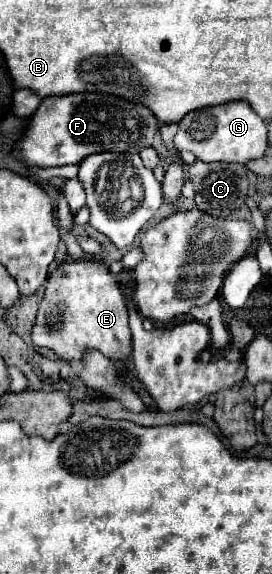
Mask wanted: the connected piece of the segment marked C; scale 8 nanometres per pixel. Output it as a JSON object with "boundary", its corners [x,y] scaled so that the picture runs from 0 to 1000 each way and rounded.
{"boundary":[[[724,279],[717,286],[695,289],[688,310],[717,324],[717,355],[732,366],[798,376],[798,380],[835,380],[857,369],[871,369],[908,345],[915,334],[915,296],[901,286],[835,286],[835,282],[739,282]]]}

